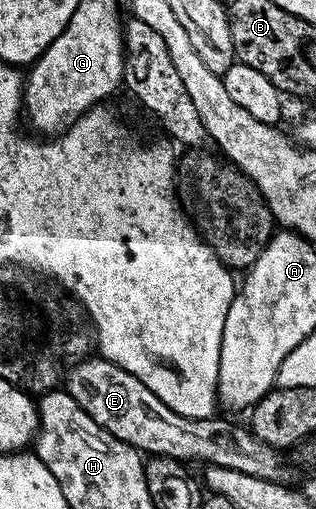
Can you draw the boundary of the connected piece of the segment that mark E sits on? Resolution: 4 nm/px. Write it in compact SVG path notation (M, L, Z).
M87 357L77 360L65 372L64 390L78 402L80 409L100 425L108 429L112 437L132 445L136 450L153 457L163 455L169 459L203 459L203 464L223 466L225 469L239 470L251 477L264 481L289 484L290 467L279 448L268 445L256 437L249 426L229 423L226 419L189 419L177 415L144 381L132 373L120 369L112 361L101 357Z

